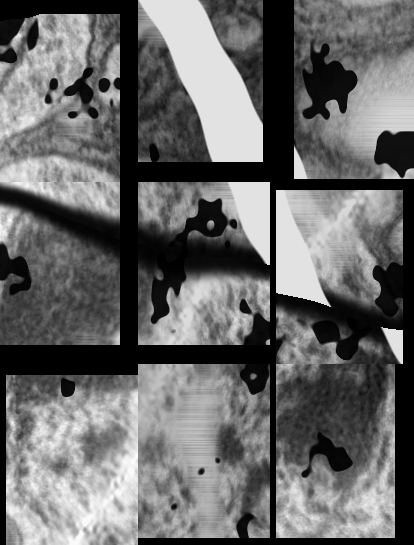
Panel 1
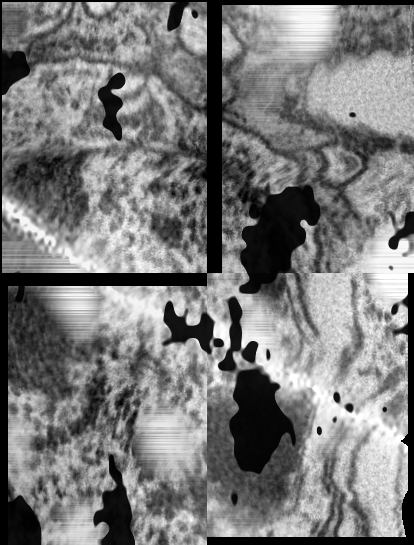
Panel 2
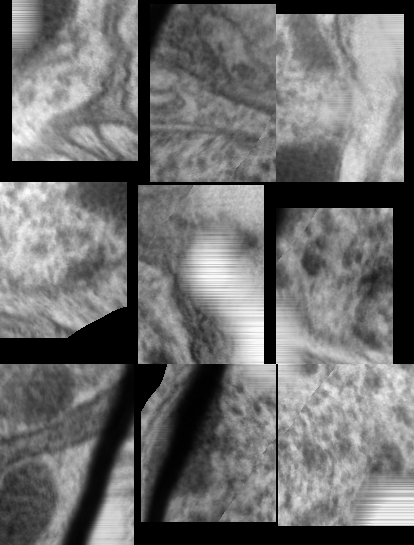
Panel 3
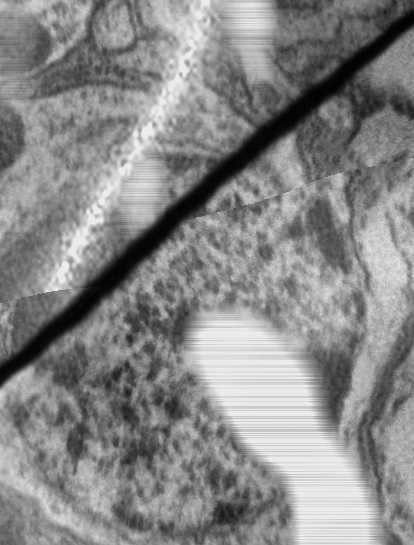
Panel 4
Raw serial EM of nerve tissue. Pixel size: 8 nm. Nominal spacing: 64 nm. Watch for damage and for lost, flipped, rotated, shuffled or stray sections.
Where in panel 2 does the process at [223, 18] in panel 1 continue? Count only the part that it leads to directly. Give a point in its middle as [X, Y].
[201, 38]

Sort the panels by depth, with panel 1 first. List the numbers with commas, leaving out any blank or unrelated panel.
1, 2, 3, 4

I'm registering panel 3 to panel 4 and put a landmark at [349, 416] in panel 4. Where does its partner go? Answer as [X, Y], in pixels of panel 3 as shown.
[88, 5]

